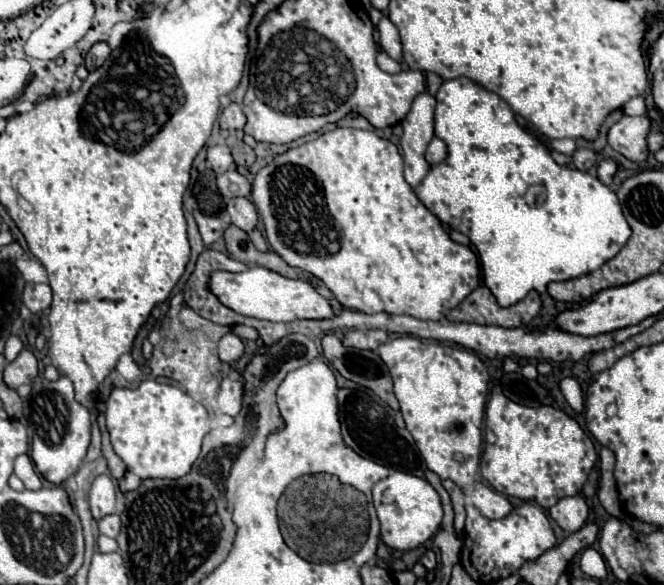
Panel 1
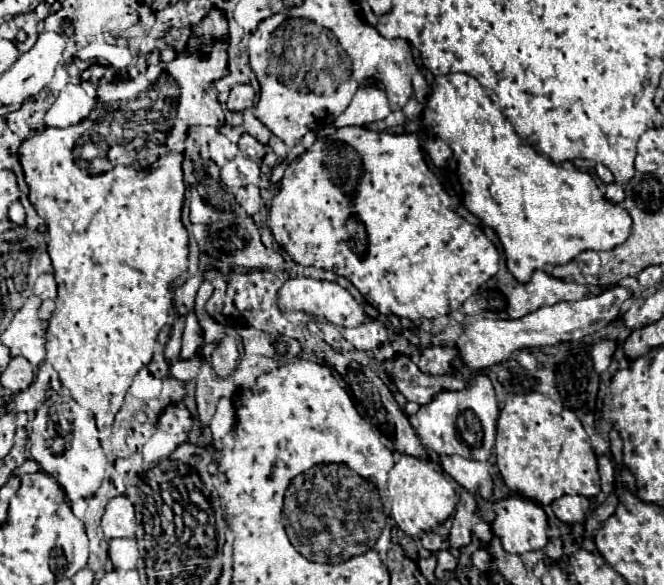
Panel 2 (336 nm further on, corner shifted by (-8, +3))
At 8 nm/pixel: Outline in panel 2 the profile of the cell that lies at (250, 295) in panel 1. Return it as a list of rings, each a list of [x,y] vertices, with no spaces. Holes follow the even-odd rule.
[[[290,277],[288,281],[282,283],[278,299],[280,299],[280,305],[288,311],[302,311],[308,315],[316,315],[316,317],[322,317],[324,321],[328,321],[336,327],[358,327],[364,321],[362,307],[338,283],[316,281],[310,277]]]

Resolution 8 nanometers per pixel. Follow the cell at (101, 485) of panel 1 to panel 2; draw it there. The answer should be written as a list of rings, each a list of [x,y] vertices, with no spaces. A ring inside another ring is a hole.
[[[124,495],[112,499],[102,517],[104,537],[108,541],[118,537],[134,537],[134,531],[136,531],[136,517],[132,503]]]

